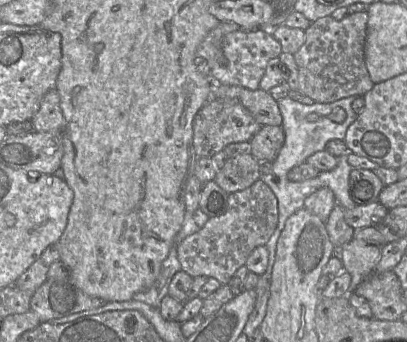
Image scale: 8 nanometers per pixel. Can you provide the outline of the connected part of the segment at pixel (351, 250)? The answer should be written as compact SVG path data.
M352 239L339 251L344 271L349 273L353 279L354 287L375 272L376 265L381 257L381 247L359 243Z

